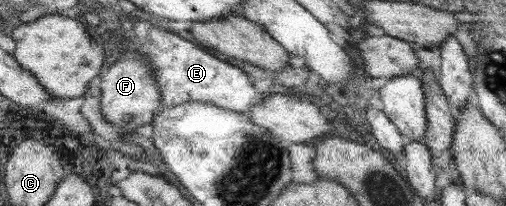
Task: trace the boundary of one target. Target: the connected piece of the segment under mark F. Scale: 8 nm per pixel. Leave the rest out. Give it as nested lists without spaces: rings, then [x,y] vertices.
[[[133,52],[118,57],[118,60],[104,68],[100,78],[99,110],[102,119],[122,132],[133,132],[143,124],[151,123],[152,116],[160,106],[160,96],[156,89],[150,66]]]

